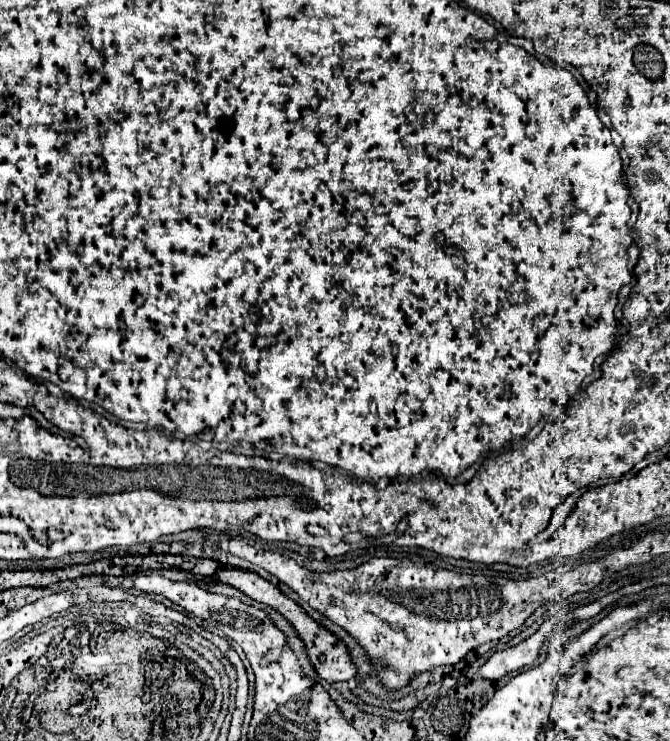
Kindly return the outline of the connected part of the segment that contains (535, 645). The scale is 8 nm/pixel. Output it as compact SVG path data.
M542 635L538 637L528 637L526 641L506 649L506 651L498 651L494 653L482 667L480 667L480 675L484 679L490 679L490 681L496 681L500 677L504 677L506 673L510 671L516 671L516 669L522 669L522 667L528 667L532 665L538 655L540 655L540 647L542 647Z

